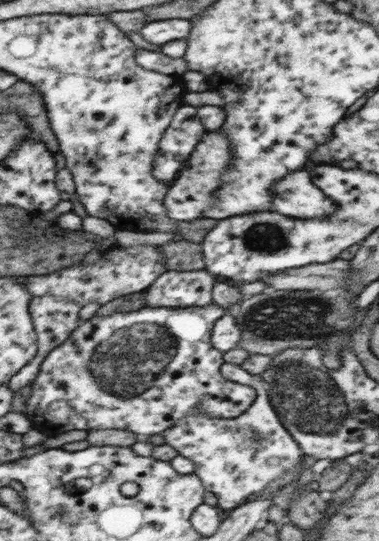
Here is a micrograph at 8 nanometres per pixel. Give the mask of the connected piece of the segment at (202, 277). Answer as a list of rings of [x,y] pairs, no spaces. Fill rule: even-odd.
[[[209,270],[196,271],[166,271],[160,279],[143,292],[143,308],[197,308],[212,305],[214,284],[219,277],[211,274]]]

